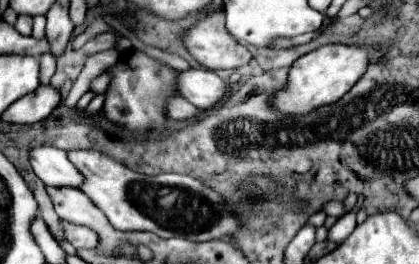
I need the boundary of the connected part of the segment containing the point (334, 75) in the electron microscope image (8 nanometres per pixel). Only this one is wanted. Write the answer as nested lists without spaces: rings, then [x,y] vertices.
[[[326,45],[320,47],[308,55],[298,57],[290,71],[288,71],[288,85],[284,89],[278,89],[272,95],[272,101],[268,101],[274,109],[280,113],[288,113],[290,117],[300,117],[300,113],[310,113],[312,109],[318,109],[320,105],[330,105],[332,101],[338,101],[360,75],[364,75],[368,61],[378,59],[382,53],[378,47],[354,47],[354,45]]]

